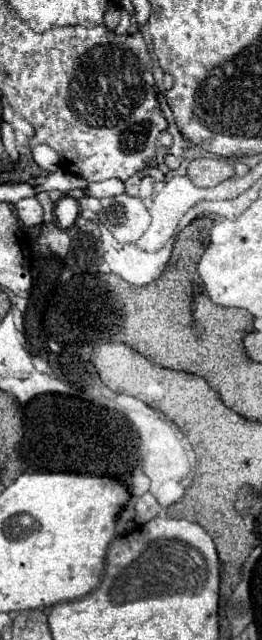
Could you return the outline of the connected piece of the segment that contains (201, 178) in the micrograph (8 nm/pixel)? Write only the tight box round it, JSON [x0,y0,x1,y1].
[188,159,234,187]

